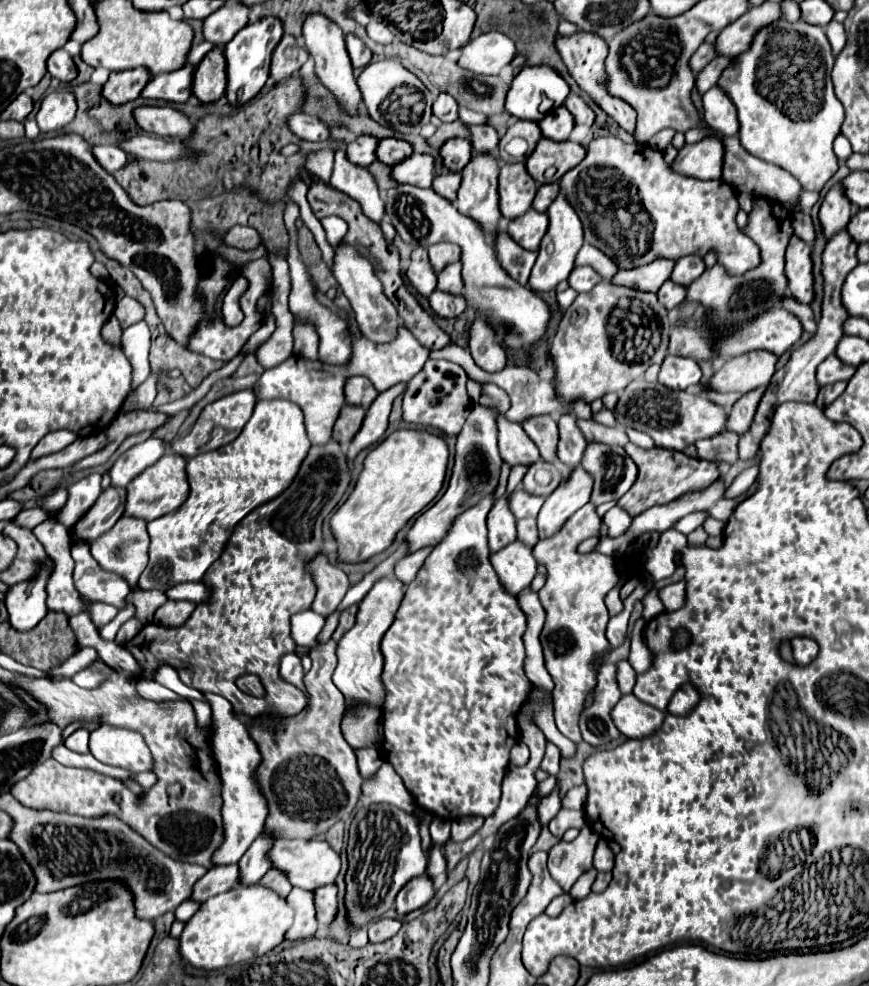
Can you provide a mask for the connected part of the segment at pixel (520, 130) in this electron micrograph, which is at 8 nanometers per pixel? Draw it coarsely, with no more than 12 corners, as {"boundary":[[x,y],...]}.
{"boundary":[[516,120],[500,140],[500,156],[514,160],[504,152],[512,138],[522,136],[528,142],[528,154],[536,148],[540,136],[538,122]]}

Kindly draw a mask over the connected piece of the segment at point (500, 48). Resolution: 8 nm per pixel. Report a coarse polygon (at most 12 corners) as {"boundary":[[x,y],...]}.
{"boundary":[[488,32],[462,48],[458,66],[496,76],[516,56],[508,36]]}

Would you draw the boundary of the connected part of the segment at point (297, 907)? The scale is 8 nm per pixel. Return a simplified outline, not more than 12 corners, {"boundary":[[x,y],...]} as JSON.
{"boundary":[[292,888],[286,896],[294,910],[294,924],[286,940],[316,934],[314,896]]}

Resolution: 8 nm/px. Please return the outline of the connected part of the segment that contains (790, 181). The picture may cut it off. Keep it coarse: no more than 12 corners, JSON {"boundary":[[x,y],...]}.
{"boundary":[[726,146],[722,180],[754,196],[796,208],[802,186],[788,172]]}

